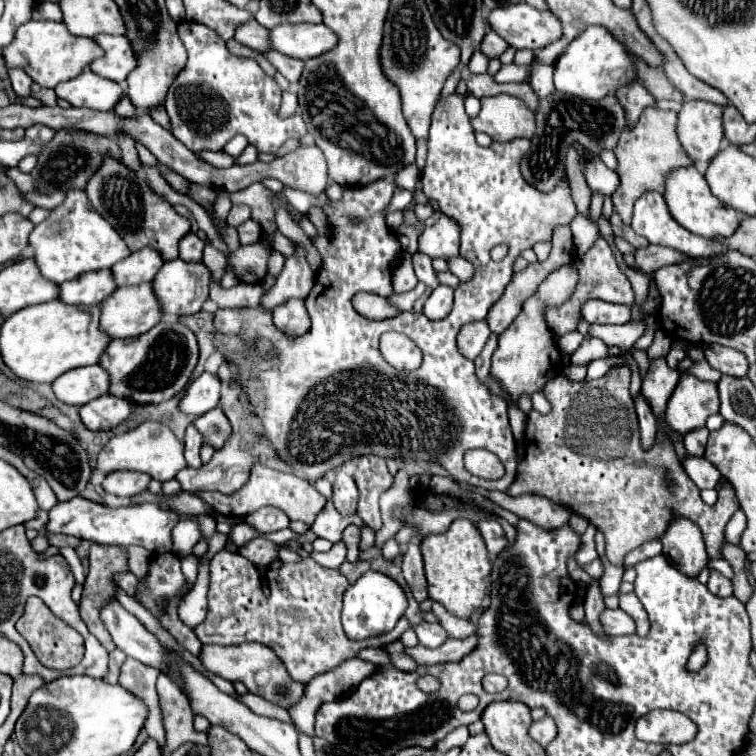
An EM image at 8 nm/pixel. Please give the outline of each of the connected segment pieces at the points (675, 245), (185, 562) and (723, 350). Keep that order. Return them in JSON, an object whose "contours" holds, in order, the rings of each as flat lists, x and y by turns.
{"contours":[[[646,192,638,198,638,202,634,204,634,216,632,216,632,228,636,234,648,238,650,244,658,244,658,246,666,246,672,250,678,250,690,258,710,258,714,254,722,254,728,250,728,246,724,242,716,242,710,238,702,238,702,236,694,236,692,232,688,232,686,228,682,228,668,212,666,200,662,194,658,192]],[[193,554,182,558,181,570,187,579,186,584,188,585,184,586,184,590,182,590,182,594,186,594,186,592,190,592,190,589,197,578,198,558]],[[706,346,704,348,706,360,712,368,720,370,722,374,730,374,730,376,746,376,748,372,748,362,742,354,738,354,736,350,730,350,726,346]]]}

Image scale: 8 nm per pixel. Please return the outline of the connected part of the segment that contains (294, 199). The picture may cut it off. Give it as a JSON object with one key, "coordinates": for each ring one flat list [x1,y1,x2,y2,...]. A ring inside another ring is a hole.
{"coordinates":[[284,186,282,194,284,194,284,198,288,198,290,206,296,208,296,210,300,210,300,212,308,212,314,206,316,208,322,208,322,206,326,206,326,202,330,202,324,192,320,196,314,196,314,194,306,194,306,192,300,192,300,190,294,190,294,188]]}

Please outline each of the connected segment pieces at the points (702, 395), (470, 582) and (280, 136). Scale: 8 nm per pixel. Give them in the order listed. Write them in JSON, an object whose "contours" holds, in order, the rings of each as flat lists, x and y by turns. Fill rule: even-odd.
{"contours":[[[682,374,666,406,666,422,672,430,688,434,702,428,710,414,718,412,718,390,712,382,702,382,692,374]],[[458,518,452,522,446,534,426,536,420,548,424,556,428,596,458,618,466,620,472,618,474,612,480,610,482,600,488,596,488,576,490,576,488,550,478,528,470,524,470,520]],[[180,22,178,34,188,50,188,62,168,90,166,112,174,138,186,148,192,152,222,150,230,138,244,134,258,152,276,154,286,140,302,140,306,136,306,124,300,114,286,120,278,118,282,90,276,80,264,74,256,60,230,54,226,42,198,22]]]}

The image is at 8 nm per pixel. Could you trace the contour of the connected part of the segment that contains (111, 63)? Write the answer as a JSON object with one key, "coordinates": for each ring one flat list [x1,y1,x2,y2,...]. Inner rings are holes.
{"coordinates":[[100,34,94,40,104,48,104,56,94,60,90,64,90,70,102,78,124,82,126,80,124,76,128,76,138,64,130,40,126,36,108,36,108,34]]}

